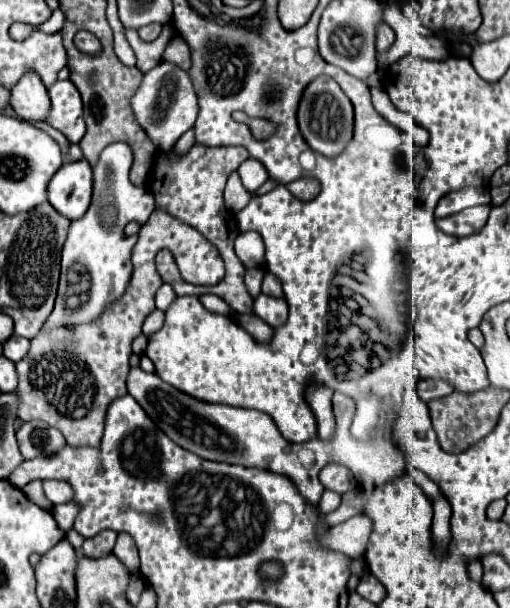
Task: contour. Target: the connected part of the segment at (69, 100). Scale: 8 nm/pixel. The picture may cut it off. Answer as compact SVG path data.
M56 81L52 89L48 89L52 99L52 113L48 123L62 131L70 143L78 143L86 131L82 119L82 99L72 81Z

